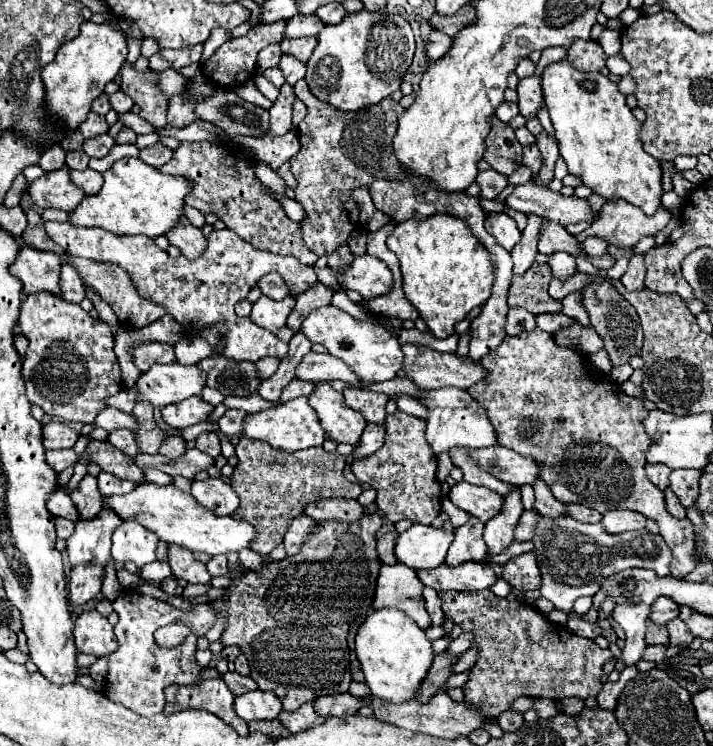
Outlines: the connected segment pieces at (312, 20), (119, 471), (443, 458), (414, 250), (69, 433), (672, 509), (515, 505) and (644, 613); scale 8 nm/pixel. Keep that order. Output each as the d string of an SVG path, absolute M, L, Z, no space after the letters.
M298 15L296 19L288 19L288 21L286 21L284 39L310 37L310 35L316 37L322 27L324 27L324 23L322 23L320 19L316 19L314 15Z
M90 441L86 447L86 453L90 461L100 465L100 469L106 473L112 473L120 479L132 479L136 483L144 481L144 473L134 467L132 457L124 455L122 451L112 447L112 443L108 441Z
M447 451L440 453L437 456L437 471L436 475L440 482L445 481L449 476L450 470L453 468L453 463Z
M436 213L426 221L410 219L398 223L386 245L400 261L406 299L418 309L428 331L438 339L450 337L454 325L490 297L494 271L488 251L474 239L468 225L456 217Z
M50 421L42 425L42 443L44 449L68 449L74 447L78 435L66 423Z
M670 487L664 489L664 499L666 499L666 511L670 515L674 515L676 519L686 519L686 509L680 503L680 499L674 495L674 491Z
M512 485L512 491L504 495L500 513L484 523L484 541L488 545L488 553L502 553L514 541L514 525L518 523L522 511L520 487Z
M622 603L616 605L616 609L612 611L614 623L620 625L626 635L622 655L620 655L622 665L634 665L640 659L646 647L644 631L646 631L648 615L650 615L650 607L644 603Z

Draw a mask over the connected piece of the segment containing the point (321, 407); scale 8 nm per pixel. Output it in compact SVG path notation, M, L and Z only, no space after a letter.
M328 381L314 383L314 389L308 395L308 403L318 413L322 429L336 443L356 445L366 423L364 417L352 409L348 409L344 395L330 387Z

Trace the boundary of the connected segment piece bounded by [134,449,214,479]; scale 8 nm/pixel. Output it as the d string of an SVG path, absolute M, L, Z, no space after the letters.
M188 449L178 461L174 459L168 459L160 453L154 453L154 455L146 455L146 453L138 453L134 457L134 463L136 467L140 467L142 471L144 469L158 469L158 471L164 471L172 477L180 475L180 477L186 477L186 479L194 479L194 475L198 471L204 471L208 469L208 465L214 463L214 459L210 455L204 455L202 451L198 449Z

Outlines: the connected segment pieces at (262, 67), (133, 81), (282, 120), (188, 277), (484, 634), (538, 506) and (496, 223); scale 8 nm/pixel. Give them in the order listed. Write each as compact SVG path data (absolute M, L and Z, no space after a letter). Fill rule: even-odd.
M272 43L268 47L264 47L260 53L258 53L258 61L256 61L256 73L262 73L270 67L276 67L282 59L282 51L280 51L280 45L278 43Z
M124 63L120 69L122 75L122 91L132 97L132 101L140 107L140 115L148 119L152 125L166 125L166 109L168 99L156 87L156 71L138 73L132 65Z
M286 83L280 89L280 95L274 101L274 105L268 109L268 113L270 113L270 129L268 129L268 135L270 137L286 135L292 129L292 103L294 103L294 99L296 99L294 89Z
M46 221L44 227L48 237L62 245L64 251L76 257L108 261L122 267L144 299L152 299L156 305L164 307L166 313L172 315L186 333L204 337L216 355L236 361L246 359L250 363L256 363L262 357L276 357L282 361L288 357L288 343L276 339L274 333L256 327L250 319L238 317L234 313L234 303L246 299L248 291L256 287L256 283L266 273L272 271L282 275L292 297L298 297L300 293L308 291L314 283L318 283L318 277L310 265L302 265L294 257L272 255L268 251L254 249L250 243L244 243L242 239L238 239L238 235L228 229L212 231L208 235L208 245L198 259L188 259L184 255L172 259L166 251L156 247L154 239L142 235L120 237L110 235L108 231L98 227L84 229L56 221ZM220 343L222 349L218 351Z
M438 591L442 611L462 631L474 633L472 645L478 647L478 659L470 669L464 691L464 703L476 707L482 715L496 719L508 711L516 697L596 697L602 689L602 665L612 659L610 649L602 649L594 639L578 637L564 625L554 625L538 609L522 601L508 601L488 591Z
M536 479L534 481L534 491L536 491L536 503L534 503L534 509L536 511L540 511L542 515L548 515L548 517L566 515L564 513L564 503L560 503L552 495L552 491L548 489L548 485L542 479Z
M494 213L486 219L486 229L496 239L498 245L502 245L506 251L510 251L522 237L518 225L514 219L510 219L506 213Z

